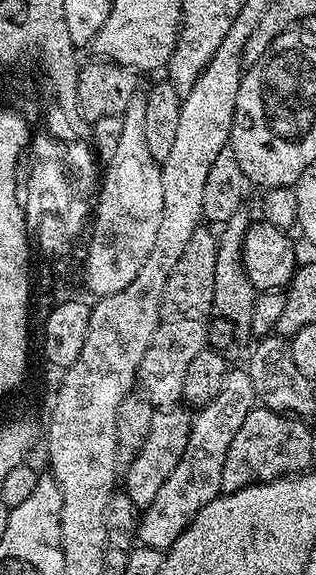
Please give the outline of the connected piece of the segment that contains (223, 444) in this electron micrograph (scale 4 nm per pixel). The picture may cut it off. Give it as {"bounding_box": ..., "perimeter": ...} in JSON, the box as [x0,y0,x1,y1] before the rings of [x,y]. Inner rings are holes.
{"bounding_box":[138,367,257,550],"perimeter":[[[233,367],[226,374],[226,382],[222,382],[222,390],[218,390],[218,395],[210,398],[205,408],[193,415],[190,442],[186,442],[186,450],[182,450],[178,466],[174,466],[170,478],[162,482],[154,502],[143,509],[138,520],[138,540],[143,547],[161,550],[171,548],[198,510],[202,510],[202,506],[209,504],[215,496],[221,495],[222,462],[226,462],[226,450],[230,450],[230,442],[234,434],[238,434],[238,426],[242,426],[246,414],[250,414],[254,407],[257,407],[257,402],[250,374],[243,367]]]}

